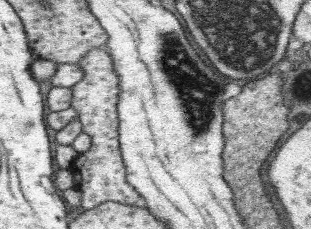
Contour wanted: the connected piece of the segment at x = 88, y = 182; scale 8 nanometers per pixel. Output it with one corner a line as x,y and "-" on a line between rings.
91,48
76,64
80,67
82,76
70,87
70,106
81,122
81,135
90,137
90,145
85,153
76,154
69,167
72,187
79,191
80,207
88,210
104,201
116,201
123,205
140,203
140,195
126,182
124,163
120,156
116,114
120,89
110,55
101,48

